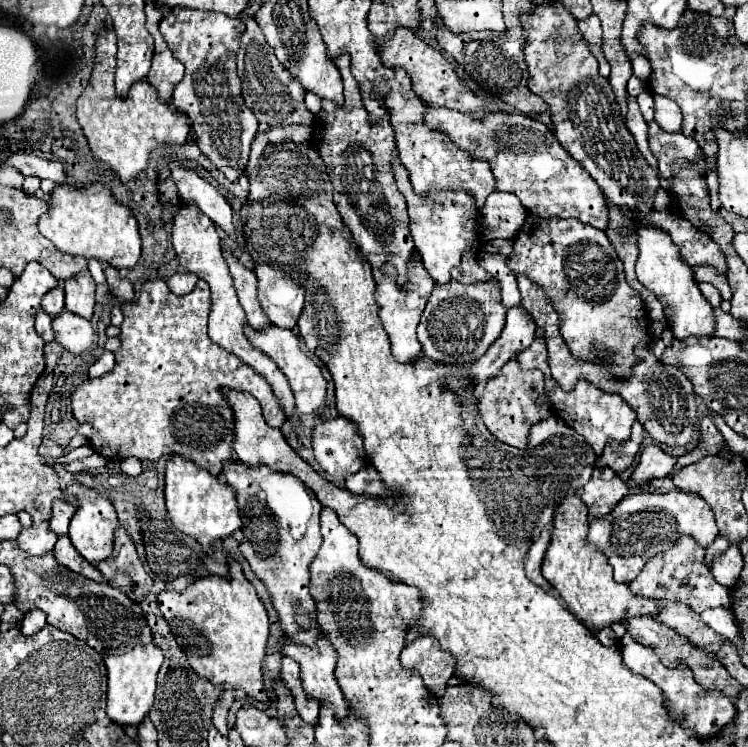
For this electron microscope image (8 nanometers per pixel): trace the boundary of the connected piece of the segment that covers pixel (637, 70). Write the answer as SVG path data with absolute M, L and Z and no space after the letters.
M634 56L632 58L632 70L634 70L634 76L638 76L642 82L648 82L650 72L652 72L650 62L644 60L644 56Z

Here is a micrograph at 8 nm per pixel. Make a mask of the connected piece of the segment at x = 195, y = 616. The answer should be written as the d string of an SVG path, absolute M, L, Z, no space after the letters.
M230 562L230 576L232 576L230 580L224 580L218 576L196 580L184 592L164 590L158 594L158 606L166 622L170 624L170 630L178 646L186 652L190 668L200 678L220 688L242 688L250 698L258 702L268 702L268 694L264 690L264 678L262 678L262 662L266 658L266 644L268 644L268 634L270 634L268 614L254 586L248 582L238 562Z

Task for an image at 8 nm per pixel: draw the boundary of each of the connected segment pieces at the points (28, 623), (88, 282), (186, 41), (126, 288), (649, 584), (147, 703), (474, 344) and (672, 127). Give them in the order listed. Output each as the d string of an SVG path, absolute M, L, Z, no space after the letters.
M36 610L36 612L24 614L24 620L20 624L20 630L22 630L24 636L32 636L32 634L38 634L44 626L46 626L46 616Z
M84 272L84 276L76 276L76 280L66 280L66 310L90 320L94 312L94 288L96 284L90 272Z
M176 8L176 12L170 12L160 22L168 48L186 66L184 80L174 88L172 104L190 118L200 152L230 182L236 182L244 172L240 164L248 164L250 146L258 132L258 120L242 100L240 78L236 74L236 52L244 28L240 18L218 12L192 12L190 8Z
M104 264L104 274L106 274L106 282L110 286L110 292L126 302L130 302L134 298L134 290L132 290L132 284L124 278L120 278L118 270L116 268L108 268L108 264Z
M688 536L680 540L680 544L674 544L674 548L650 558L648 564L642 568L642 572L632 582L628 582L628 588L630 592L638 596L668 598L668 600L682 602L698 614L704 612L706 608L716 608L716 606L730 608L732 606L730 588L720 586L712 578L712 574L704 566L704 548L700 548L700 544L696 544L694 540L688 540Z
M140 644L126 654L106 656L104 664L108 670L108 708L106 714L120 726L138 726L148 716L154 704L156 676L162 666L162 652L156 644Z
M496 280L492 282L476 282L476 284L460 284L460 282L448 282L434 286L434 292L422 312L420 324L418 324L418 340L422 344L422 352L426 358L436 360L440 364L468 364L468 360L480 358L490 344L500 336L504 328L504 312L506 308L500 302L500 286Z
M652 94L654 96L654 110L656 110L656 122L662 130L666 132L682 132L682 112L680 108L674 104L674 100L662 98L660 94Z

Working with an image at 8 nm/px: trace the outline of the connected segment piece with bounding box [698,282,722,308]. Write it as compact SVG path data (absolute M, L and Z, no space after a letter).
M700 282L698 288L700 288L700 292L704 294L704 298L706 298L714 308L720 308L720 304L722 304L722 296L720 296L720 292L718 292L712 284L704 284L704 282Z

